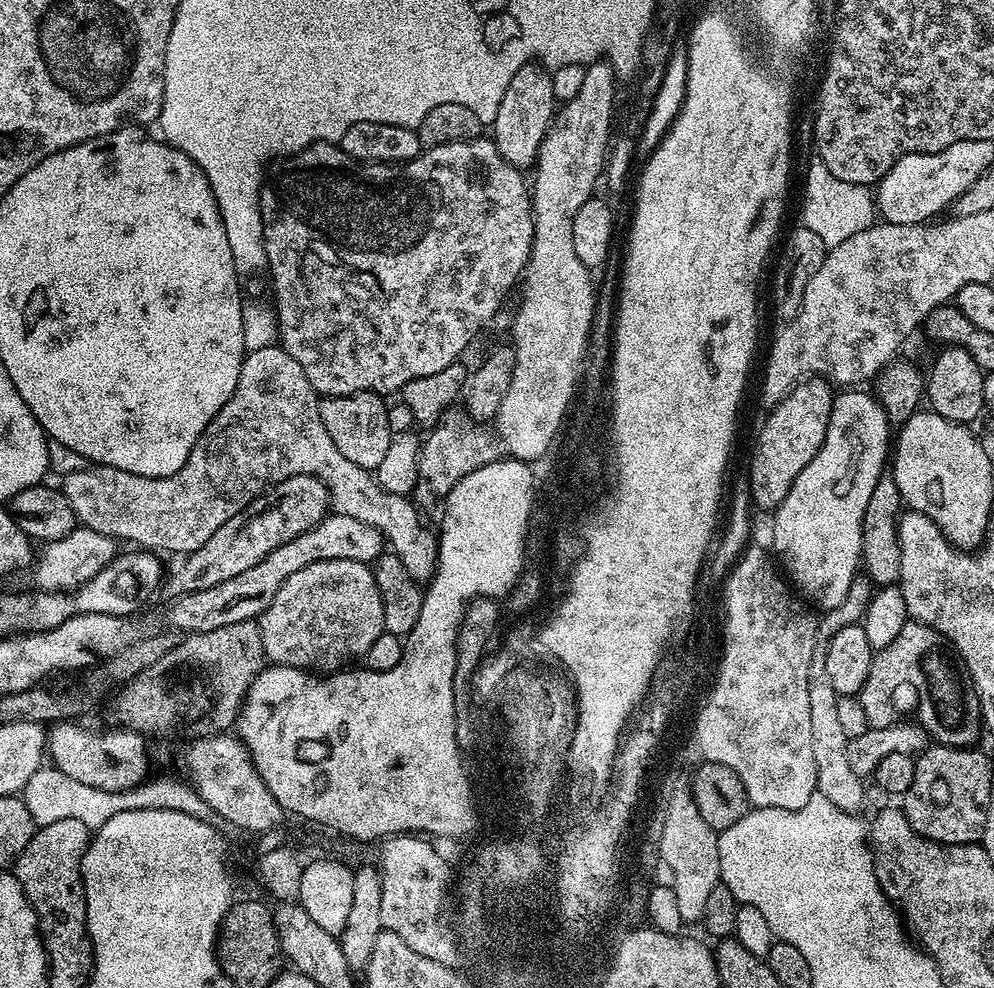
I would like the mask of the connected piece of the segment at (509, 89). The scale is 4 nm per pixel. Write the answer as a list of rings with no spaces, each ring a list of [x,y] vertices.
[[[539,62],[522,66],[522,70],[518,70],[518,74],[510,78],[510,86],[506,86],[506,94],[502,94],[498,114],[490,126],[490,136],[498,154],[502,154],[502,158],[506,158],[506,162],[510,162],[515,168],[531,169],[540,154],[542,142],[553,127],[557,112],[558,101],[554,94],[551,71]]]

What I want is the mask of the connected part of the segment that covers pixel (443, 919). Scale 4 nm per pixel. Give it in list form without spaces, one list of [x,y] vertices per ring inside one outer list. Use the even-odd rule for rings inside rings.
[[[401,834],[387,841],[378,871],[382,886],[382,929],[398,934],[410,950],[439,964],[455,965],[458,941],[450,923],[450,885],[454,872],[432,844],[420,834]]]

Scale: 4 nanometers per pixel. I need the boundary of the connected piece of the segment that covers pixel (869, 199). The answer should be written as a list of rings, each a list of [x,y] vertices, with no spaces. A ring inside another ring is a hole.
[[[814,156],[811,159],[802,202],[803,227],[814,231],[828,247],[840,245],[854,234],[871,228],[876,220],[873,191],[865,184],[844,182],[835,178],[819,157]]]

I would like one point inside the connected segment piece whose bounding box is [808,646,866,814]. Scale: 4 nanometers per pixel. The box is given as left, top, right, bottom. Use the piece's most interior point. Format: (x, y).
(835, 781)

